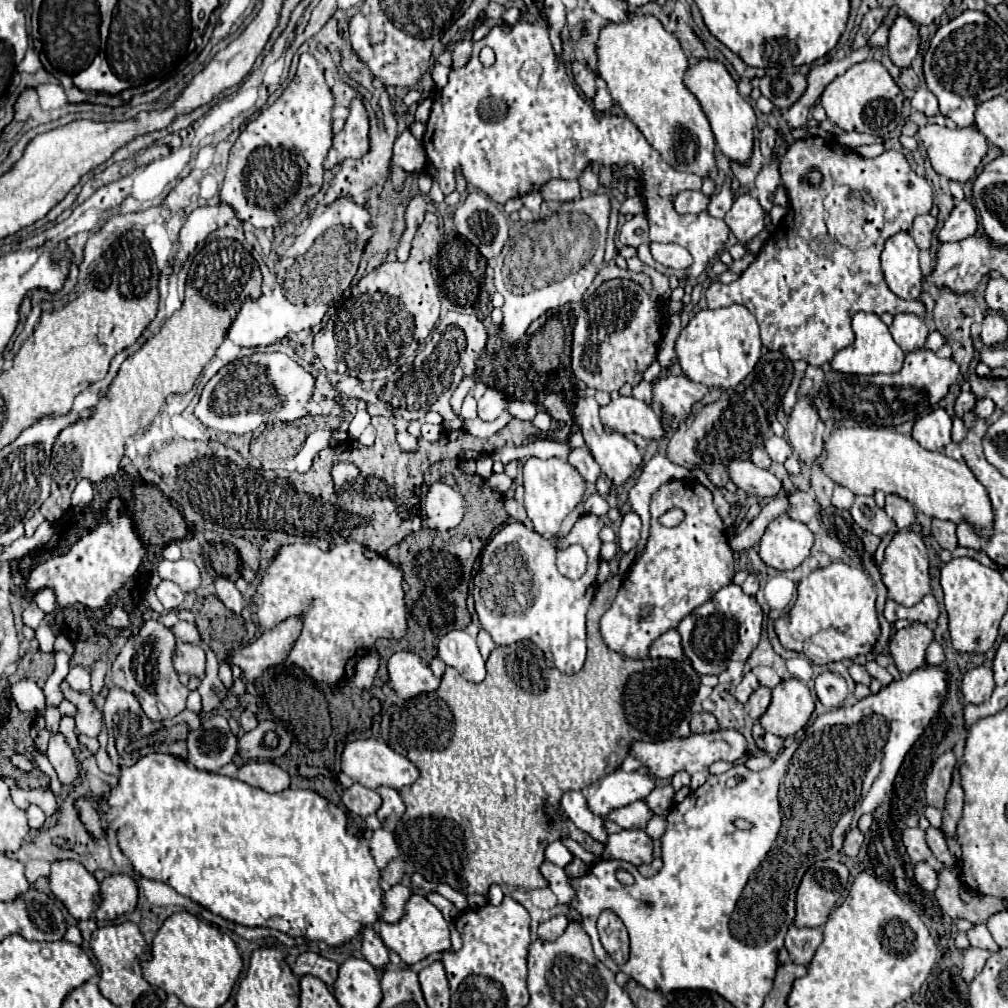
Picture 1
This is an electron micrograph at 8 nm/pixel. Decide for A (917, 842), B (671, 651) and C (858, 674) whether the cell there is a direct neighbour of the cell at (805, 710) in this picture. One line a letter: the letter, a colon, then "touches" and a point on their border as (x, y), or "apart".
A: apart
B: apart
C: apart

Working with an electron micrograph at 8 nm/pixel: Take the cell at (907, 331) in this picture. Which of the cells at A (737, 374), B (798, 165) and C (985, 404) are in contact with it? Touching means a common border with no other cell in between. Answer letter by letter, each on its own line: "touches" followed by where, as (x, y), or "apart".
A: apart
B: touches (908, 312)
C: apart

